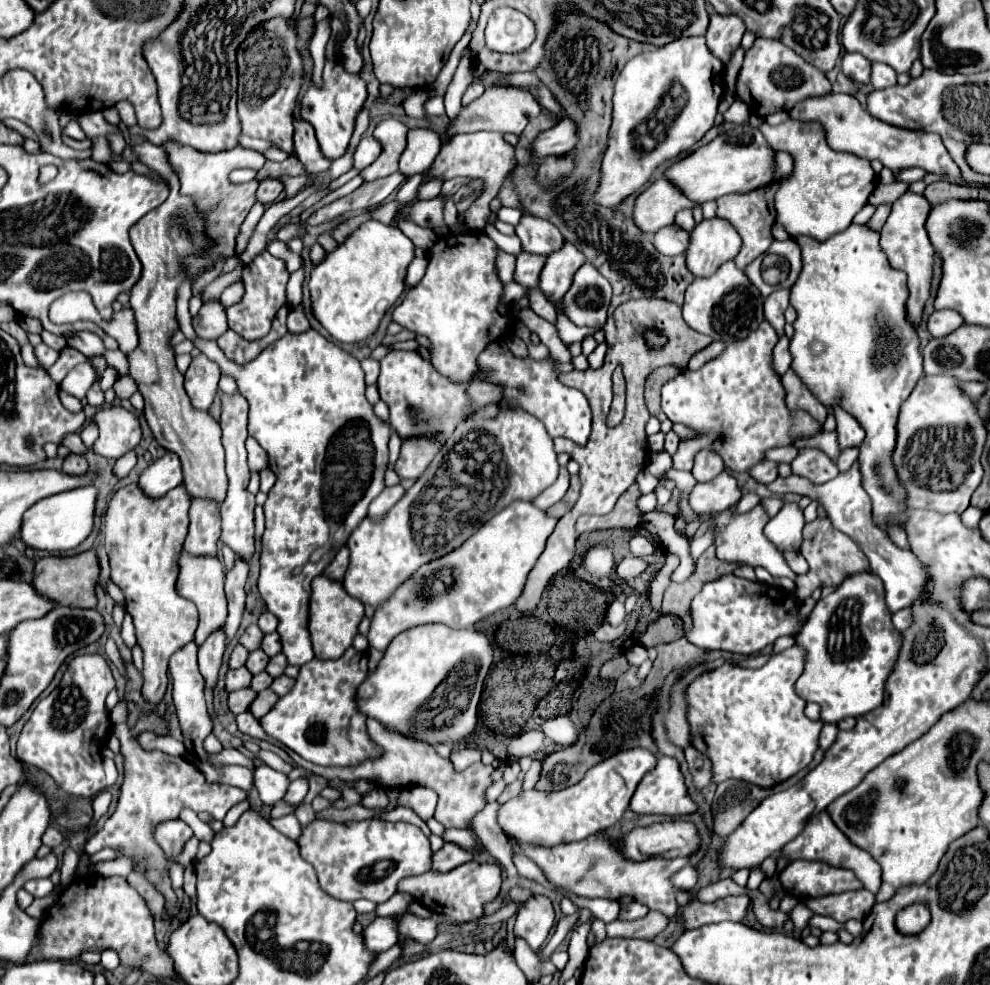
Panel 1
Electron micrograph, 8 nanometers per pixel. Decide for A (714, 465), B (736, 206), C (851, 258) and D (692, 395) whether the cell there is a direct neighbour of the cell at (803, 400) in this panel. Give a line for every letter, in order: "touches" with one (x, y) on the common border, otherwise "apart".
A: apart
B: apart
C: touches (809, 389)
D: touches (796, 410)

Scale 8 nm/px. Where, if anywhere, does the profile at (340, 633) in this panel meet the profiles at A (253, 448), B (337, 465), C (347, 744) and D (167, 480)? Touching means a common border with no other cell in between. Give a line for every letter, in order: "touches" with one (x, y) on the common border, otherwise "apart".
A: apart
B: touches (307, 616)
C: touches (332, 659)
D: apart

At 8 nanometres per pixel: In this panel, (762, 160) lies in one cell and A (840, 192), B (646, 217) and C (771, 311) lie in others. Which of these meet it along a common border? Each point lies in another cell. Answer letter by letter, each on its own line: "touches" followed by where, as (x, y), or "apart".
A: touches (766, 139)
B: touches (680, 191)
C: apart

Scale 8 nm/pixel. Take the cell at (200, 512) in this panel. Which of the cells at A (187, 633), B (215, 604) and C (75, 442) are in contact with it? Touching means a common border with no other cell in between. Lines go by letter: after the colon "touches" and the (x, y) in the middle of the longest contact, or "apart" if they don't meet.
A: touches (188, 522)
B: touches (198, 554)
C: apart

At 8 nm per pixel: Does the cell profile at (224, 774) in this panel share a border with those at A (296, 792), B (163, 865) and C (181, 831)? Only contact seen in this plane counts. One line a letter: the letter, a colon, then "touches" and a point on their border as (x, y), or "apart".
A: apart
B: touches (221, 783)
C: apart

